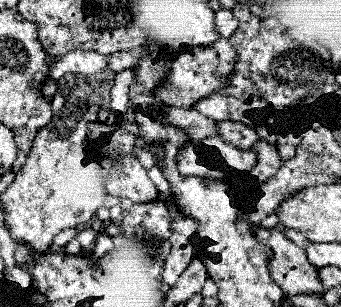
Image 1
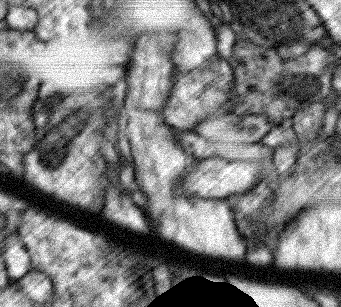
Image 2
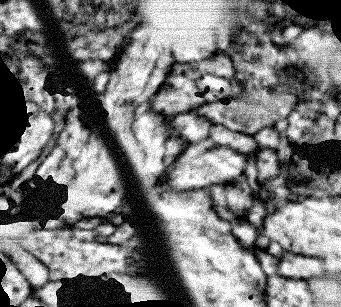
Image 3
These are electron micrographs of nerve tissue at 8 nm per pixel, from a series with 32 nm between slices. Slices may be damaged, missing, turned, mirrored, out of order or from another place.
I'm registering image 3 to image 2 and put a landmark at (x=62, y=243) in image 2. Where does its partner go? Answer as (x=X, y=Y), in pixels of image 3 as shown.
(x=80, y=255)

